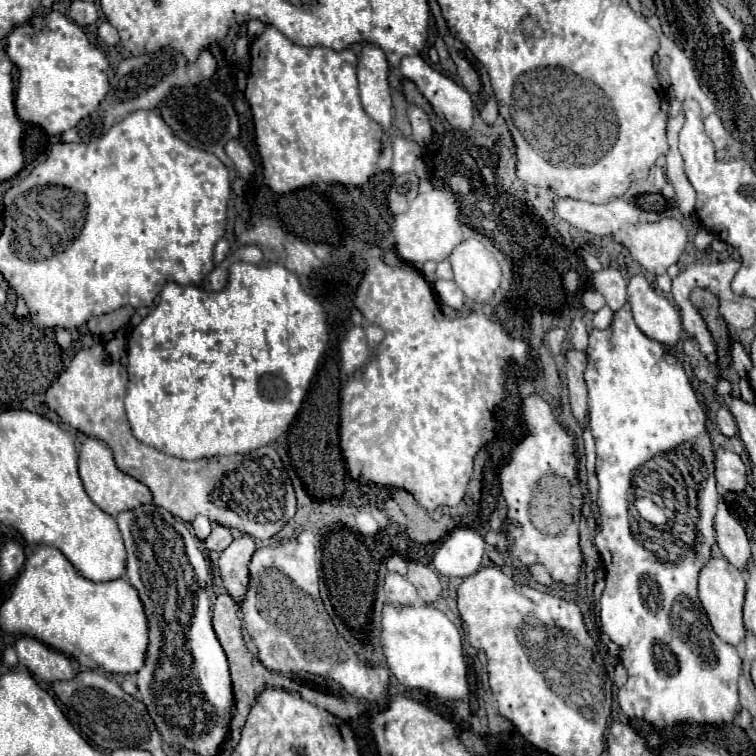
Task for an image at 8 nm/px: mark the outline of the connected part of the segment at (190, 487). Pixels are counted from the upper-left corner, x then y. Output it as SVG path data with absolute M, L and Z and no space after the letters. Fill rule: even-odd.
M94 345L94 347L86 347L86 349L78 351L74 355L70 367L48 387L46 405L52 411L56 411L58 417L66 425L82 431L88 437L104 441L114 451L116 465L124 473L128 473L130 477L144 483L152 491L152 497L154 497L156 505L168 509L172 515L176 515L184 521L192 521L196 515L206 515L212 523L238 529L238 531L248 533L256 539L270 539L274 533L278 533L294 517L294 513L296 513L294 489L292 489L288 473L286 473L286 469L284 469L284 465L282 465L282 461L280 461L280 457L278 457L278 453L272 445L260 447L260 455L258 455L258 451L252 451L252 453L246 453L246 455L210 457L210 459L198 459L198 461L184 461L184 459L168 457L166 453L160 453L160 451L140 443L132 435L132 429L130 429L126 413L124 413L126 385L128 385L126 367L122 367L120 363L110 361L102 345ZM206 467L208 467L208 473L202 475L200 471L206 469Z

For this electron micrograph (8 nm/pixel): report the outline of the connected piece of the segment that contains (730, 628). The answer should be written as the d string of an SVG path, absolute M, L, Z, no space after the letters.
M712 557L702 569L700 569L700 579L698 579L698 597L702 601L702 607L714 627L714 633L730 643L738 645L744 635L744 621L742 621L742 605L744 605L744 591L746 591L746 581L744 573L736 567L732 567L724 557Z

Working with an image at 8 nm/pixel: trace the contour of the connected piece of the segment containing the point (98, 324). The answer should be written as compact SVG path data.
M126 305L104 317L92 317L92 321L88 321L86 325L92 335L106 335L106 333L112 333L112 331L118 331L120 327L124 327L130 321L132 313L134 313L134 307Z

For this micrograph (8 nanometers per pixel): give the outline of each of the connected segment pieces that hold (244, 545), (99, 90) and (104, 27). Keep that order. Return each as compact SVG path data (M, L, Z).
M240 535L220 553L220 559L218 559L220 577L234 601L240 601L246 593L248 563L254 551L256 551L254 539L248 535Z
M52 11L44 17L36 17L22 27L14 29L8 35L6 53L12 59L12 63L20 69L20 85L16 92L16 113L26 123L36 123L46 129L48 135L62 135L66 129L72 129L80 123L80 119L88 117L100 101L106 97L110 83L108 83L108 61L102 51L90 45L84 31L72 21L66 19L66 15Z
M104 21L104 23L98 25L98 37L100 37L106 45L116 45L116 43L120 41L118 31L116 31L108 21Z

